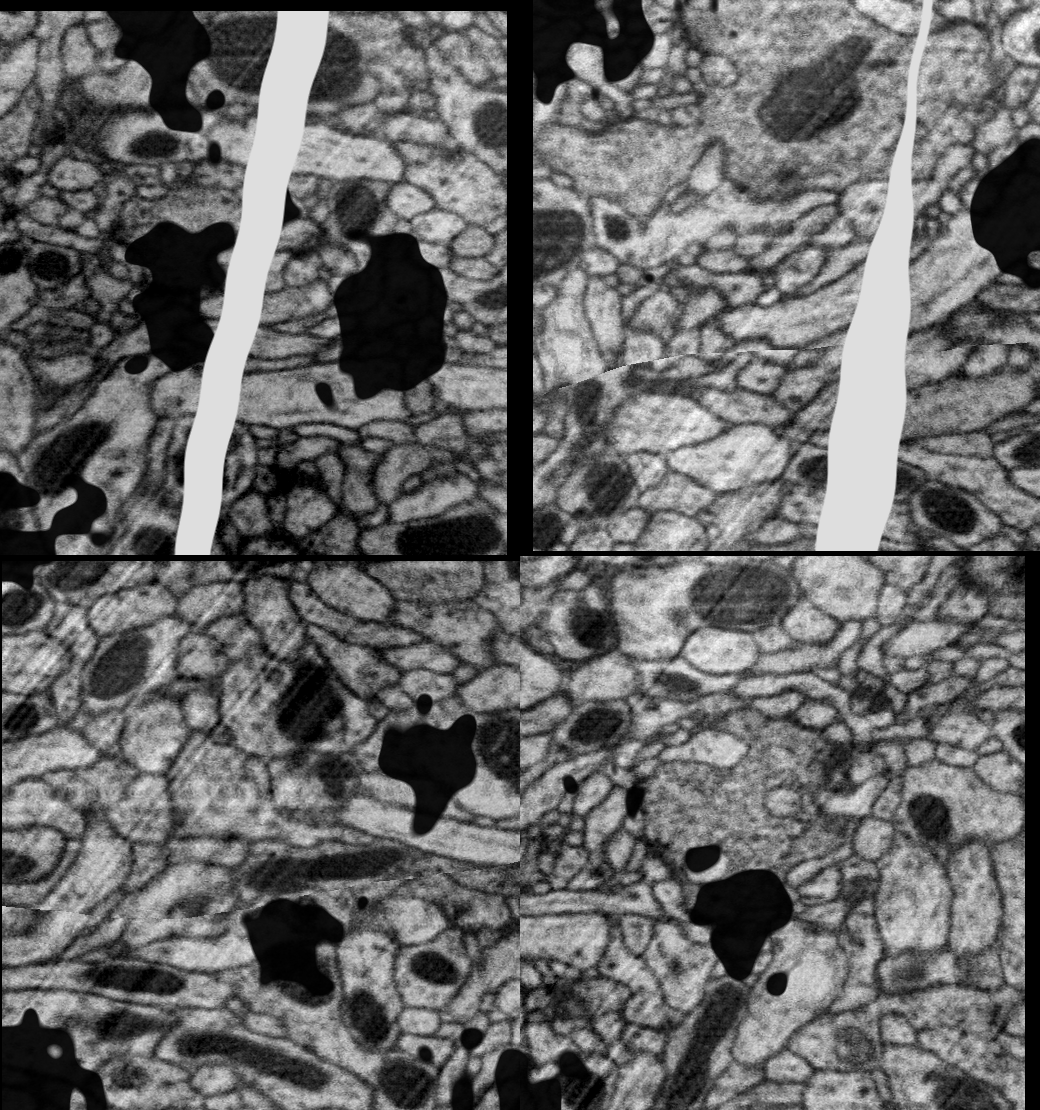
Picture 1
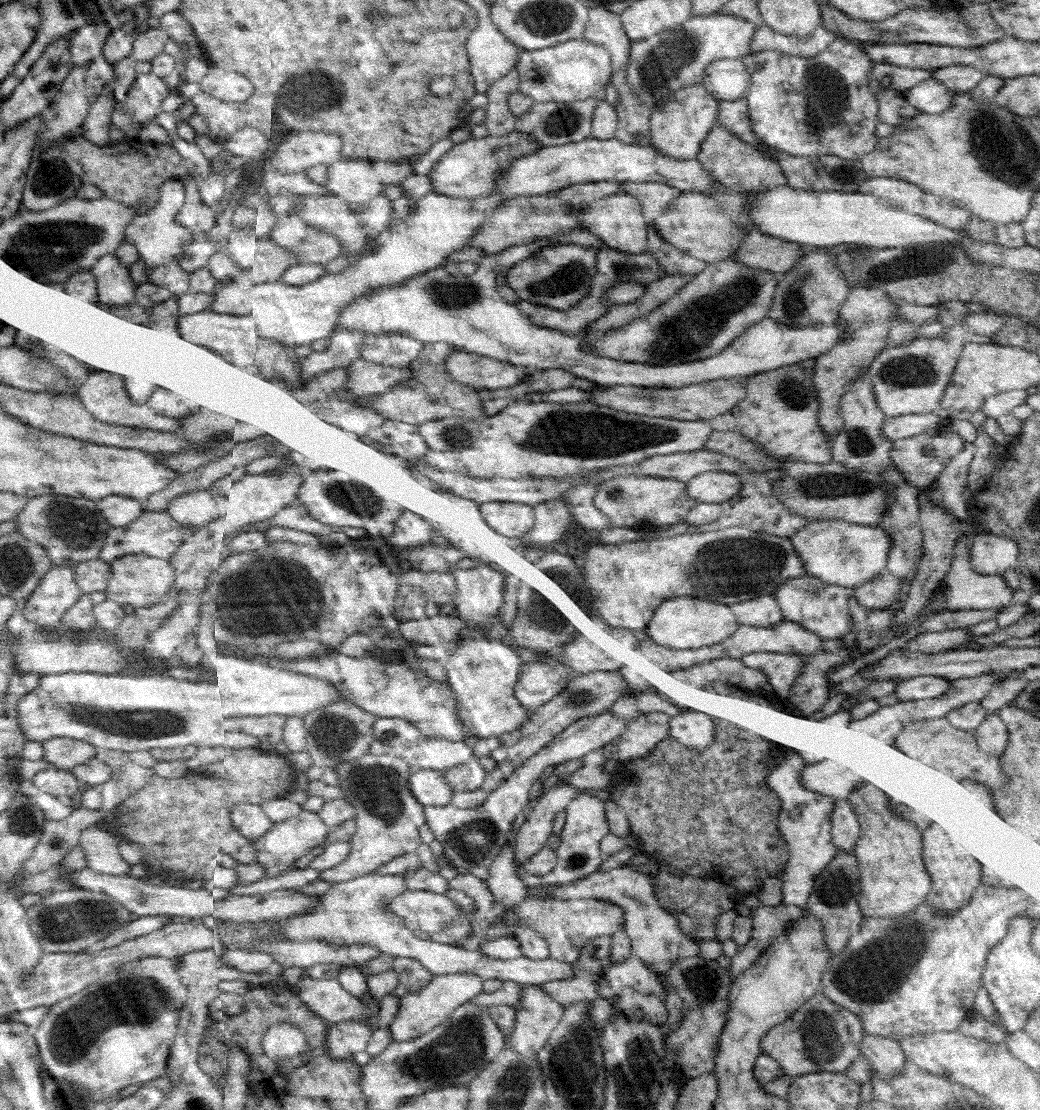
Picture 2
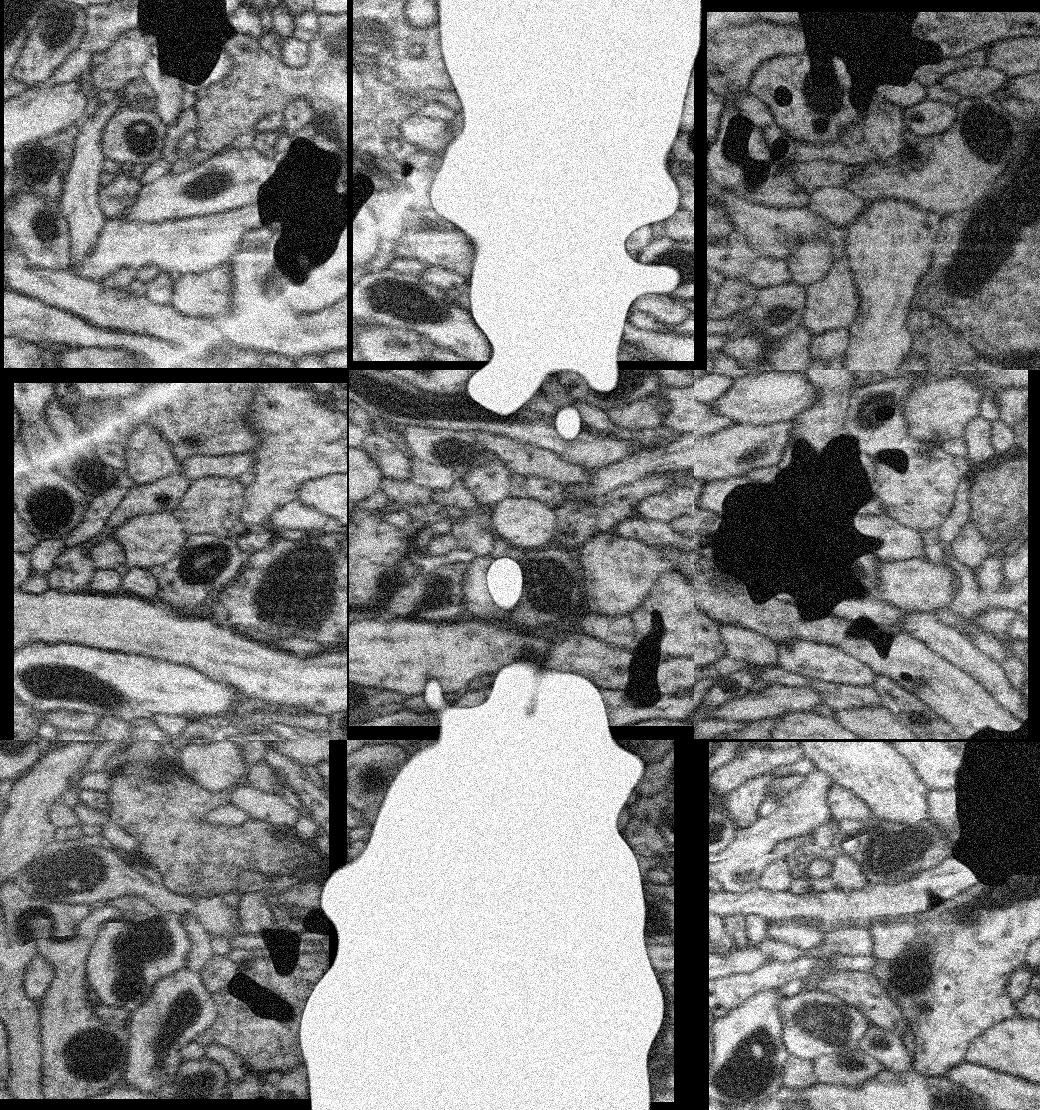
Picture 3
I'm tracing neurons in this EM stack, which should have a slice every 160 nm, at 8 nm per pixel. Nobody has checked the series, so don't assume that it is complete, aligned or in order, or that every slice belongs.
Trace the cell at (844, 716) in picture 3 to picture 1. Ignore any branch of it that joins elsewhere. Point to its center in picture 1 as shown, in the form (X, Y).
(942, 805)

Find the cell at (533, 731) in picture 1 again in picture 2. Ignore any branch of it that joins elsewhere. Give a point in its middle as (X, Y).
(539, 682)

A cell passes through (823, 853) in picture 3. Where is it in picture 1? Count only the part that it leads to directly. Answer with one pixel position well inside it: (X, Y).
(687, 805)

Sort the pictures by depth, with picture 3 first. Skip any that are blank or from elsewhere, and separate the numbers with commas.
3, 2, 1

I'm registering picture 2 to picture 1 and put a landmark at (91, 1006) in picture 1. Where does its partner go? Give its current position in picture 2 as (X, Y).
(578, 421)

